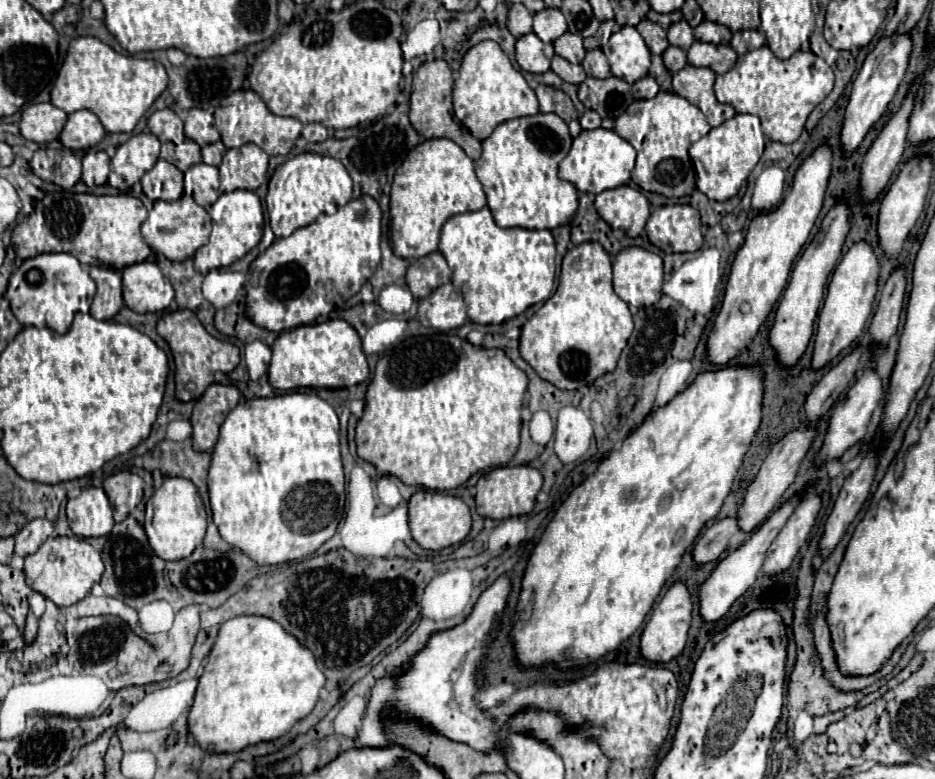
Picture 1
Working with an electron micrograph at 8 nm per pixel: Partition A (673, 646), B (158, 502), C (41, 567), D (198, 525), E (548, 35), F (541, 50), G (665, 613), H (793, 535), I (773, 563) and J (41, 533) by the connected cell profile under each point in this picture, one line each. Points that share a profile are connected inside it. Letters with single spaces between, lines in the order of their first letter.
A G
B D
C
E
F
H I
J

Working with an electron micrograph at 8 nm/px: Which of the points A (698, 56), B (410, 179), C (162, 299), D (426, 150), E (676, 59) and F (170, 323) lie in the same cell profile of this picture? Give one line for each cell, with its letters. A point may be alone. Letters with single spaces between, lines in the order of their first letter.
A
B D
C
E
F

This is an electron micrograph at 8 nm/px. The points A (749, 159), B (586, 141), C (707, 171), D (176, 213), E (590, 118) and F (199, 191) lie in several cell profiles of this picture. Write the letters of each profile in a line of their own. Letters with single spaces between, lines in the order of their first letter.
A C
B
D
E
F

